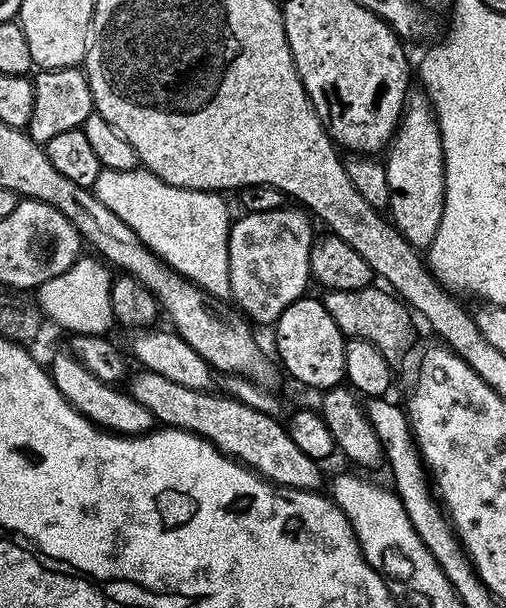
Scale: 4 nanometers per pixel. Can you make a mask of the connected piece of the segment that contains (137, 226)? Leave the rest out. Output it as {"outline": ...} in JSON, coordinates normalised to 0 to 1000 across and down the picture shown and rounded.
{"outline":[[[283,273],[257,280],[200,276],[188,319],[215,345],[225,345],[312,426],[354,454],[377,461],[405,480],[433,490],[455,482],[451,442],[451,336],[433,316],[368,313],[320,299]]]}

